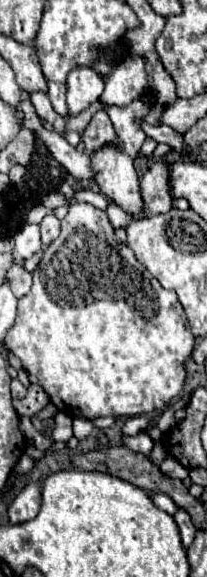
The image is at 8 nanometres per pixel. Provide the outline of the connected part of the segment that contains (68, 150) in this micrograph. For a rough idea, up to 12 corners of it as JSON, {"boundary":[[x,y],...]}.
{"boundary":[[30,101],[16,109],[24,113],[22,127],[50,149],[76,179],[92,179],[90,157],[62,135],[48,131]]}

